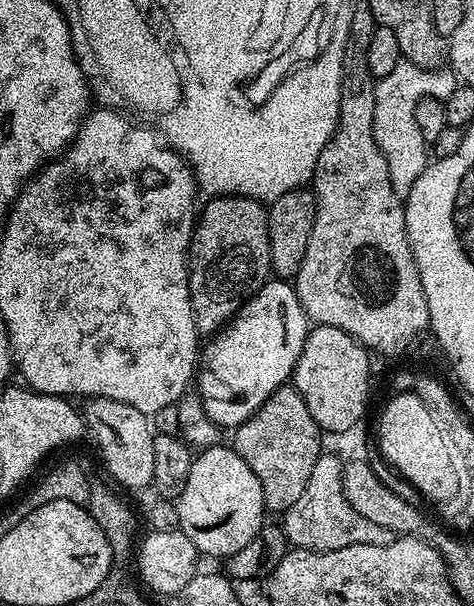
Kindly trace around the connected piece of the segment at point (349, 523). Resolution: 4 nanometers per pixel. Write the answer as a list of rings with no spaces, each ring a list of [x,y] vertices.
[[[322,453],[315,461],[315,469],[311,469],[311,477],[307,477],[303,497],[299,497],[295,505],[283,512],[283,530],[290,548],[299,551],[334,551],[347,549],[347,545],[383,545],[390,542],[391,532],[375,525],[375,521],[367,521],[367,517],[359,517],[359,513],[351,509],[343,493],[342,470],[342,460],[329,453]]]

